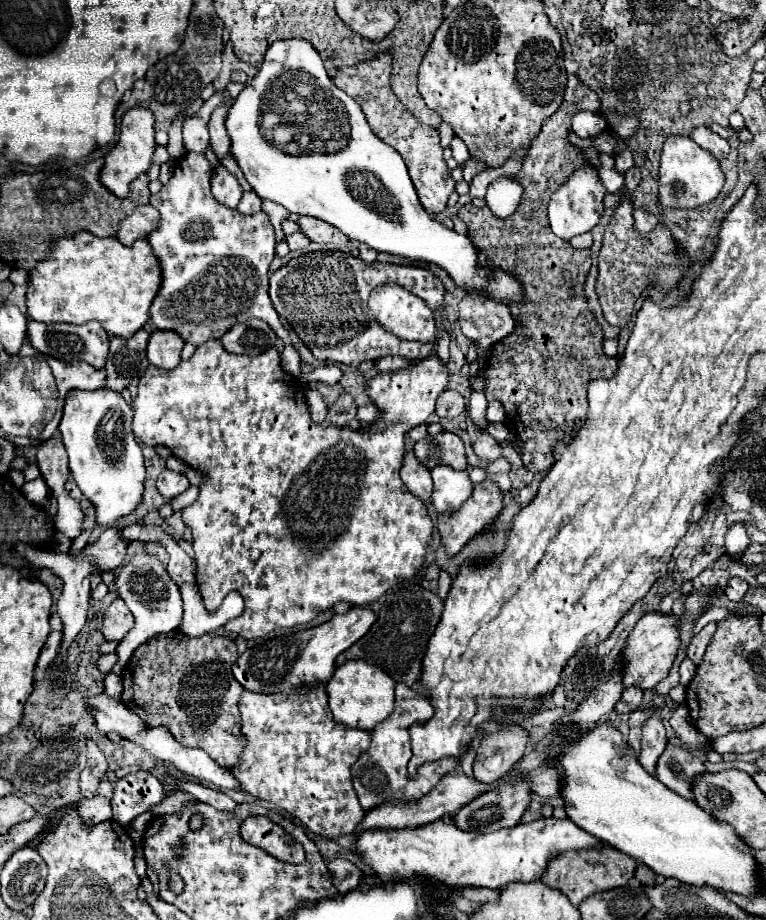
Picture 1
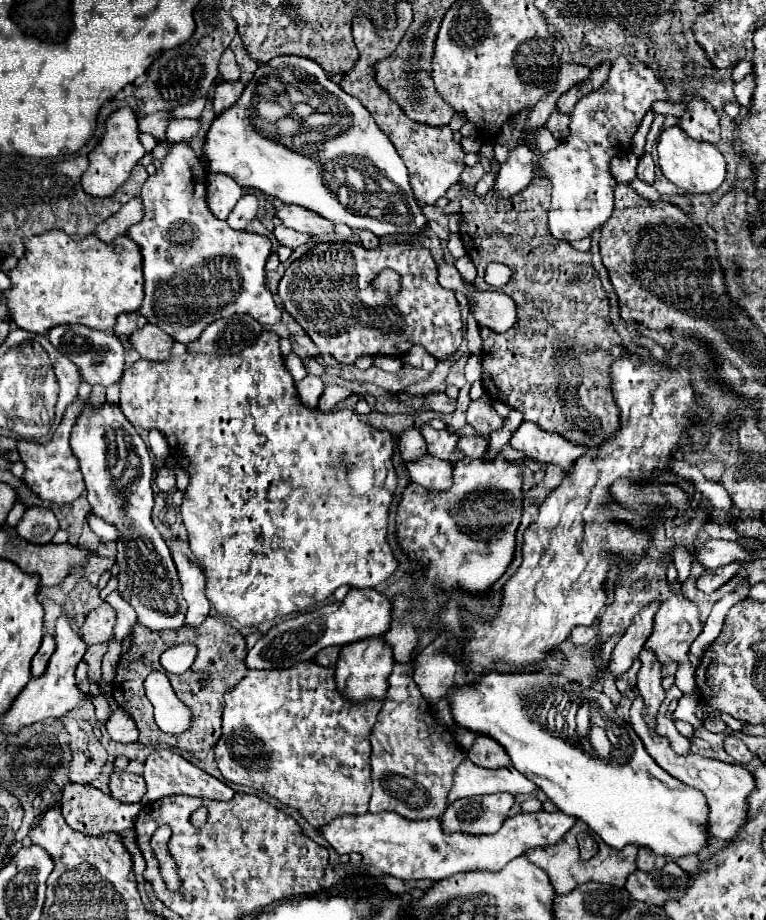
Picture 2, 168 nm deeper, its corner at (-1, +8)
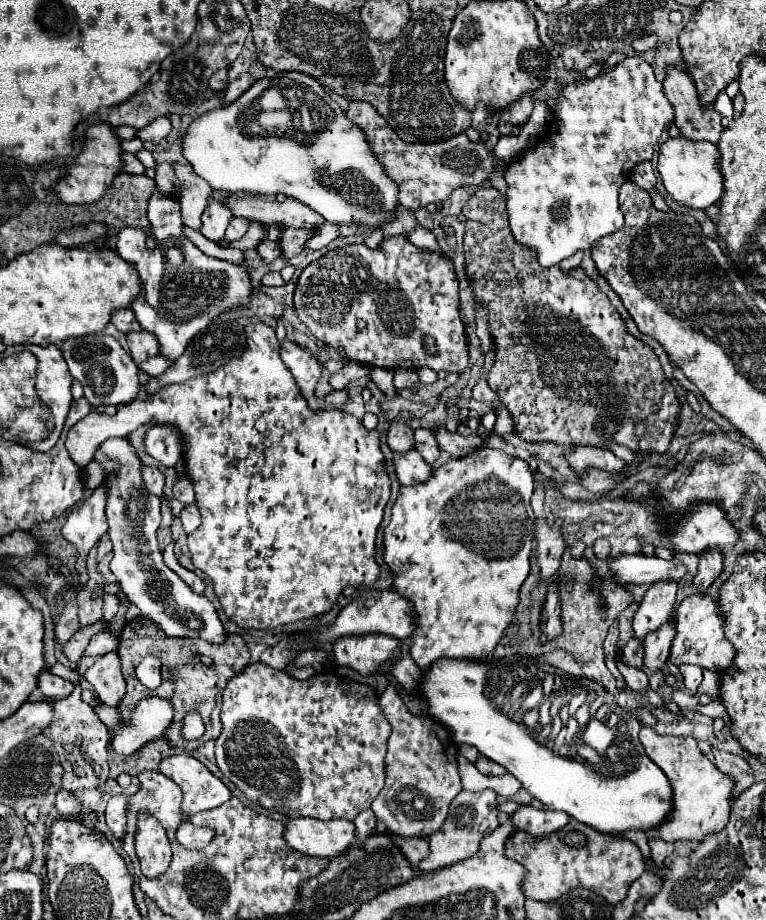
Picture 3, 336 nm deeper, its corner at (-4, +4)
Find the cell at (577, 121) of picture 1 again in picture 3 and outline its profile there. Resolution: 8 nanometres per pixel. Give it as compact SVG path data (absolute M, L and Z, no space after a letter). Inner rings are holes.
M632 56L628 60L624 58L612 70L598 74L594 80L576 80L566 84L553 117L546 140L534 150L528 150L522 158L512 160L506 168L506 212L512 234L520 244L538 252L542 266L554 266L576 250L588 250L598 238L622 228L624 214L618 208L618 190L638 162L652 158L662 130L674 120L674 108L668 104L662 82L656 80L652 66L644 58Z

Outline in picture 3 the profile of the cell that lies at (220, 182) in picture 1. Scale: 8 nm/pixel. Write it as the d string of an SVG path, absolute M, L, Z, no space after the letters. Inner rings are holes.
M212 200L202 214L202 234L214 242L220 242L224 238L224 232L232 220L232 212L224 208L224 202Z

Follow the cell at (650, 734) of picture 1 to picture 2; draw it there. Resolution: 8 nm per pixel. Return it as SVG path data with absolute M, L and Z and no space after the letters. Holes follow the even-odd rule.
M641 650L639 654L641 670L637 674L637 686L641 688L641 698L645 702L645 722L651 730L655 730L655 716L665 698L665 690L661 686L661 664L655 654L649 650Z

